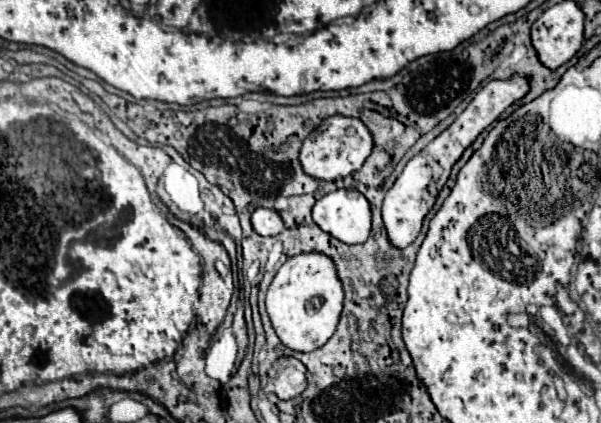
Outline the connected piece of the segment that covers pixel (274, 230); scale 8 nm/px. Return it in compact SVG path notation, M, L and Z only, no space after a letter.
M258 207L258 209L252 213L252 227L254 227L254 231L256 231L258 235L262 235L262 237L272 237L272 235L282 233L284 221L282 221L282 217L280 217L274 209Z

